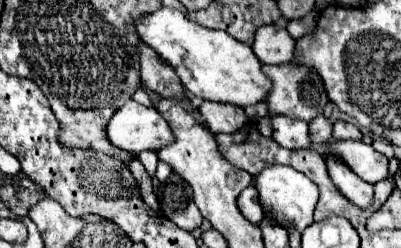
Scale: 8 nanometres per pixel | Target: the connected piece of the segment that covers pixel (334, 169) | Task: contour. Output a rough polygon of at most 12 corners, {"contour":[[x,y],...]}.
{"contour":[[338,156],[326,166],[336,188],[356,206],[372,204],[374,186],[360,180]]}

